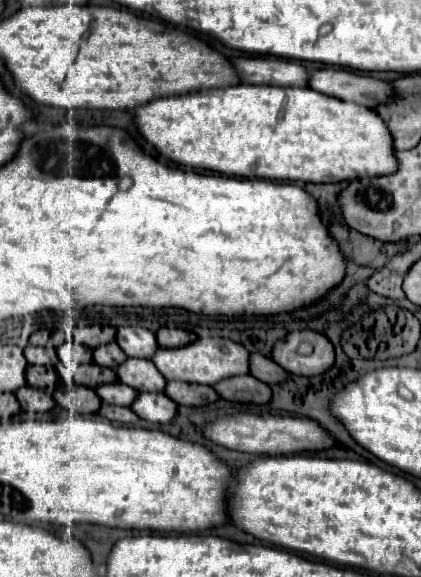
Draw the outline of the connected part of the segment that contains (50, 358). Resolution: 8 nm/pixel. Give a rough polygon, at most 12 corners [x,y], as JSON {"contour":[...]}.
{"contour":[[25,347],[31,365],[55,365],[55,349]]}

